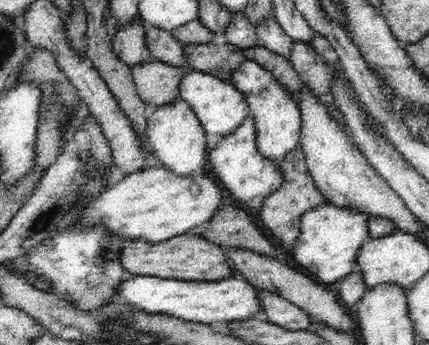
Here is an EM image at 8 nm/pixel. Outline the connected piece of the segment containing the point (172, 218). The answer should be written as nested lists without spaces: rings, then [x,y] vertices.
[[[156,164],[128,174],[115,186],[103,190],[100,197],[87,206],[82,222],[102,222],[111,234],[121,234],[128,242],[163,242],[209,222],[221,206],[221,189],[205,173],[175,174],[162,164]]]

